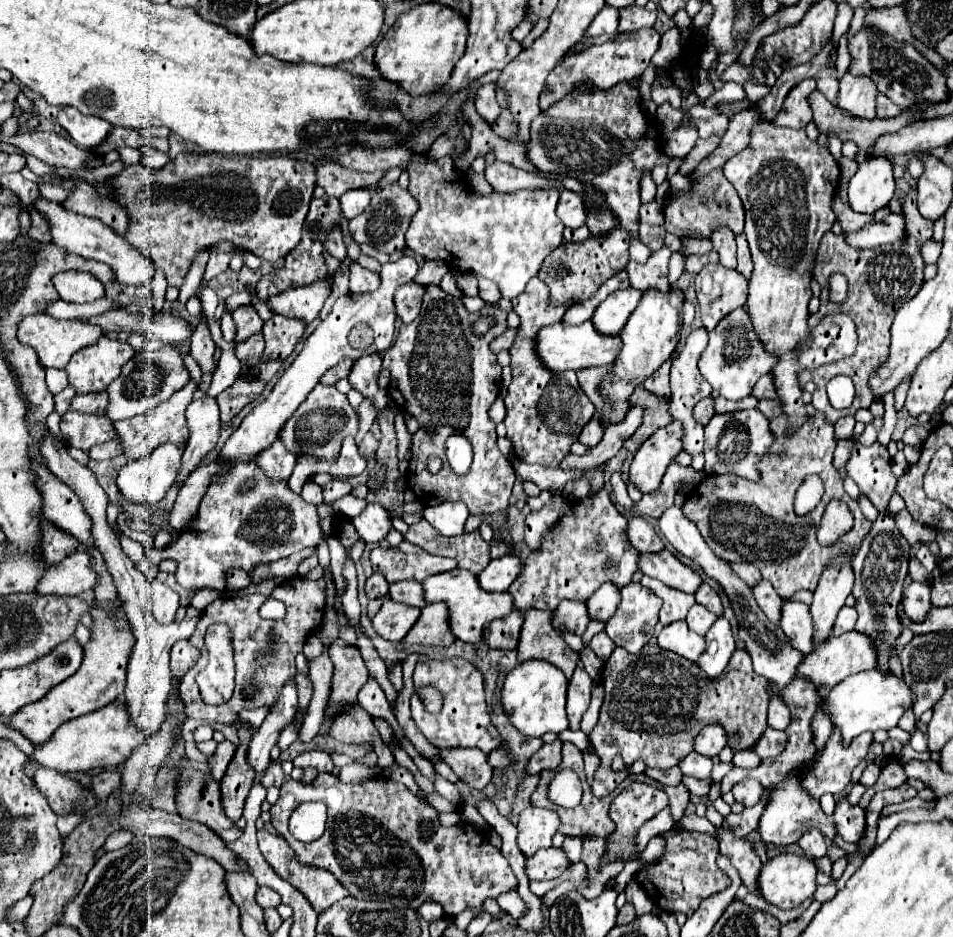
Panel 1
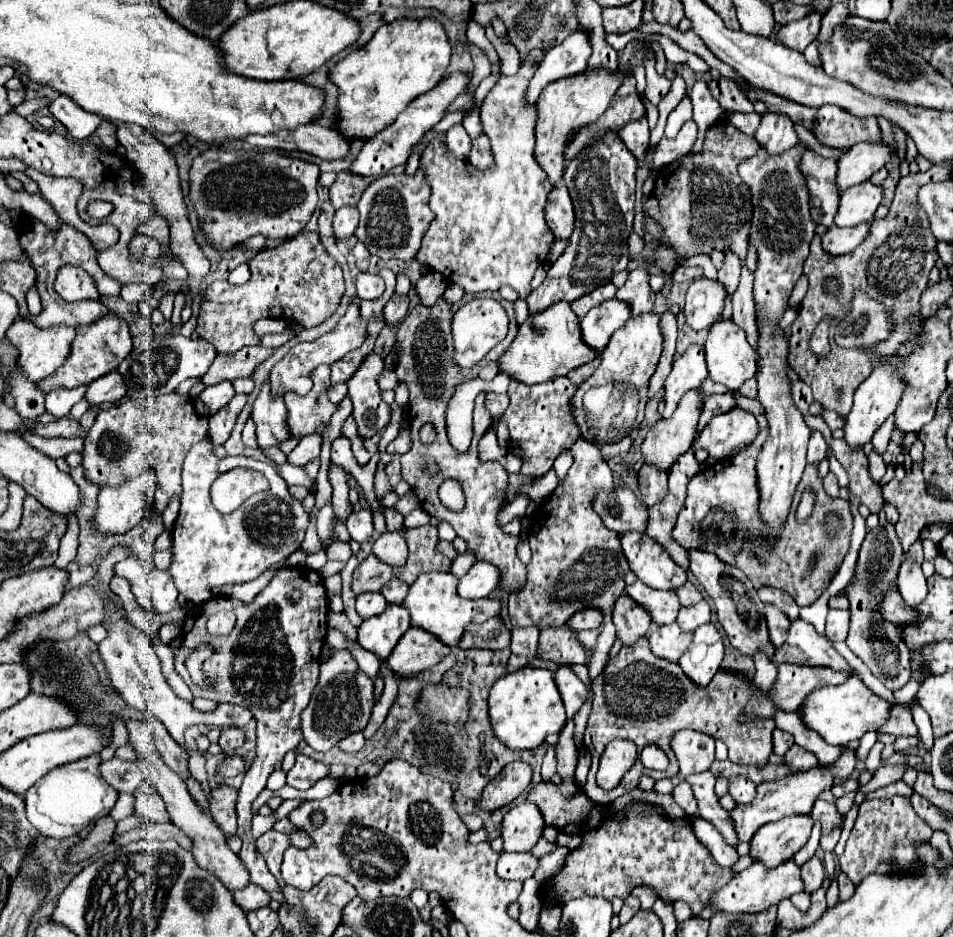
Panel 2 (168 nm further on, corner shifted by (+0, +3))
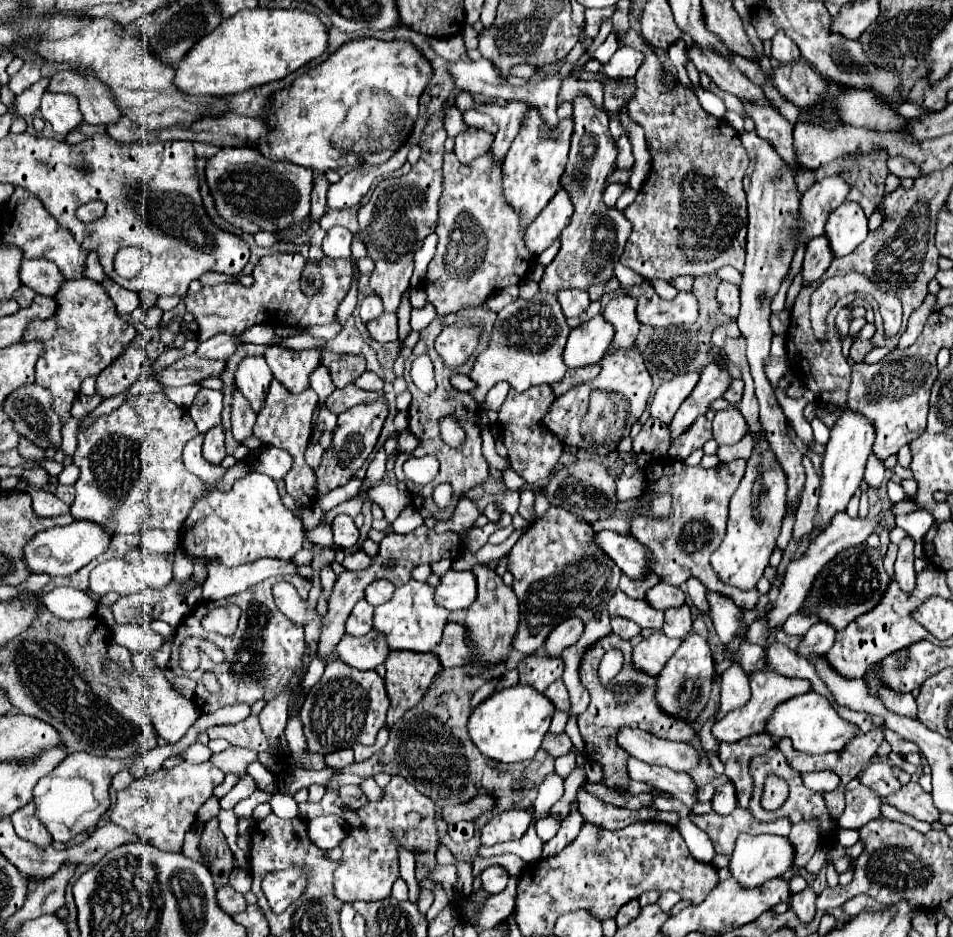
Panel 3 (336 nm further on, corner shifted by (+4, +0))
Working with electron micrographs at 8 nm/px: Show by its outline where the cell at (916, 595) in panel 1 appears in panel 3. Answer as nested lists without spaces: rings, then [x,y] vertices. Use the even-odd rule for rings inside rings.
[[[910,538],[898,544],[898,558],[894,566],[894,580],[902,586],[904,592],[912,592],[916,586],[916,570],[914,570],[914,542]]]

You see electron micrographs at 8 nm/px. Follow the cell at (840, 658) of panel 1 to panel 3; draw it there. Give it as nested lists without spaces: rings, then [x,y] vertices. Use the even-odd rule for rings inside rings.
[[[758,670],[758,672],[750,674],[750,690],[752,690],[752,696],[742,708],[730,710],[726,716],[716,720],[716,724],[712,726],[712,734],[718,742],[736,742],[740,738],[764,732],[766,722],[770,720],[770,714],[774,714],[774,708],[780,706],[782,702],[786,702],[788,698],[810,692],[810,682],[800,680],[800,678],[786,678],[782,674],[772,674],[772,670],[770,672]]]

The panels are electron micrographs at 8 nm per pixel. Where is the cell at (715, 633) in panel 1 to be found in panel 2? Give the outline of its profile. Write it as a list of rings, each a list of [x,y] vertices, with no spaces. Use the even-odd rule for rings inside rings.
[[[706,623],[694,631],[688,651],[680,657],[678,665],[684,675],[698,687],[706,687],[724,659],[724,643],[714,623]]]

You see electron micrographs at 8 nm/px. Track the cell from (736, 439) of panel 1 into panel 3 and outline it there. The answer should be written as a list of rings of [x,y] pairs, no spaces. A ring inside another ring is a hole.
[[[734,408],[716,412],[712,426],[714,426],[714,440],[718,444],[736,444],[746,434],[746,422],[742,414]]]

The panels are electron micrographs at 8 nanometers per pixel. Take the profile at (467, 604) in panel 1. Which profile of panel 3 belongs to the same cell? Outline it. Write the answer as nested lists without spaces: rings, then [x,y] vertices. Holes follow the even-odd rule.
[[[410,580],[406,586],[396,588],[392,600],[374,610],[374,630],[386,634],[388,646],[392,650],[430,652],[434,646],[438,646],[450,612],[434,602],[434,590],[436,588],[430,586],[428,582]]]

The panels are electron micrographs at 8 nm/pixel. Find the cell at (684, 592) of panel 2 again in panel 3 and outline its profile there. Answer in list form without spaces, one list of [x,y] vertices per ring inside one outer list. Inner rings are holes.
[[[656,584],[654,588],[650,588],[646,592],[646,600],[654,606],[654,608],[660,608],[660,610],[668,610],[668,608],[678,608],[686,602],[686,596],[680,588],[676,586],[670,586],[670,584]]]

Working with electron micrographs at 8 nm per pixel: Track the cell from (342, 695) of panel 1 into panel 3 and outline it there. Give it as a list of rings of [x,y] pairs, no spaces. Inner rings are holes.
[[[342,660],[326,664],[320,682],[308,692],[300,710],[304,724],[306,746],[316,754],[330,754],[334,750],[352,748],[354,744],[374,744],[378,730],[386,722],[386,710],[390,702],[384,690],[384,680],[376,672],[360,672],[346,666]]]

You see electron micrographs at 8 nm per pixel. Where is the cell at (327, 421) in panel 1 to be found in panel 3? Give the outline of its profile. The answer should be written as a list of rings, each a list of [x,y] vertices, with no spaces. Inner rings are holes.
[[[272,346],[264,354],[274,378],[286,386],[292,394],[310,386],[310,374],[320,366],[322,354],[318,350],[290,350],[284,346]]]

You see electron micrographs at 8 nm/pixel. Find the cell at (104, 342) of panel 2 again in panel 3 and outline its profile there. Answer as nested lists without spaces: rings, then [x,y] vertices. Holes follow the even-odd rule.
[[[88,278],[64,282],[56,294],[56,302],[58,314],[46,322],[34,322],[24,334],[24,342],[42,340],[46,344],[46,352],[36,362],[36,382],[50,390],[54,412],[62,418],[62,424],[66,424],[80,382],[88,376],[98,376],[110,366],[124,352],[126,344],[132,342],[136,330],[116,314],[116,306],[110,302],[104,288]]]

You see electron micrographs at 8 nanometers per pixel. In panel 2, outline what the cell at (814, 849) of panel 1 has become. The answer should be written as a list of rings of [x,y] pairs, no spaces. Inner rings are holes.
[[[812,857],[804,867],[802,867],[802,881],[804,881],[804,891],[812,895],[816,889],[820,889],[824,881],[824,865],[816,857]]]

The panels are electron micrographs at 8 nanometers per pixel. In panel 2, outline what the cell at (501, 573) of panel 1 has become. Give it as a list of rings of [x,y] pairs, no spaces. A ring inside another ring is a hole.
[[[476,561],[470,571],[458,581],[458,595],[462,599],[484,599],[498,585],[498,569],[490,563]]]

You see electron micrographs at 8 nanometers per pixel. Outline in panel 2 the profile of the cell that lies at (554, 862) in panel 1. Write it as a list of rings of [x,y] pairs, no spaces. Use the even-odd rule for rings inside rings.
[[[502,853],[496,875],[506,881],[526,881],[538,867],[538,859],[530,853]]]

